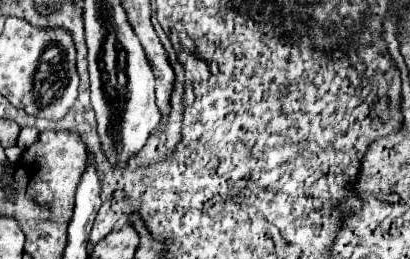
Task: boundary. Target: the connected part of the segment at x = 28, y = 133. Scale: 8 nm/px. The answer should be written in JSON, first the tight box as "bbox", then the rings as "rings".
{"bbox":[17,128,39,150],"rings":[[[23,128],[19,134],[19,140],[17,140],[17,146],[21,150],[29,148],[29,144],[33,144],[33,140],[37,140],[37,132],[39,132],[37,128]]]}

